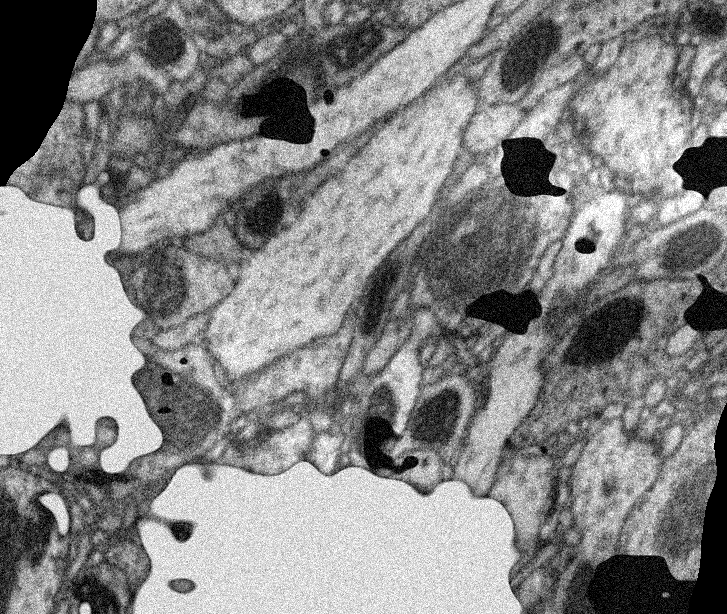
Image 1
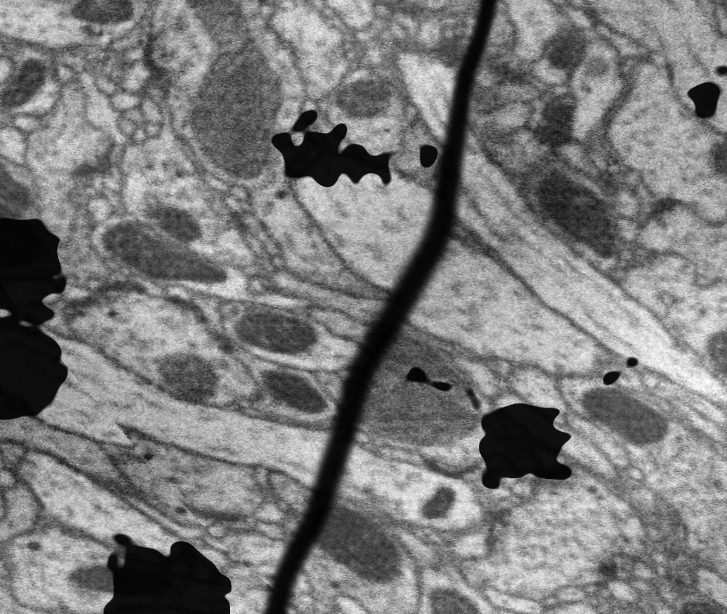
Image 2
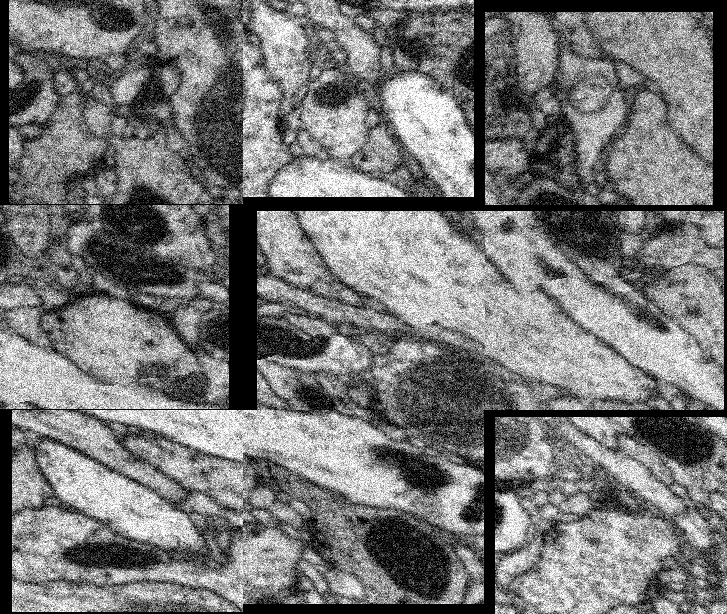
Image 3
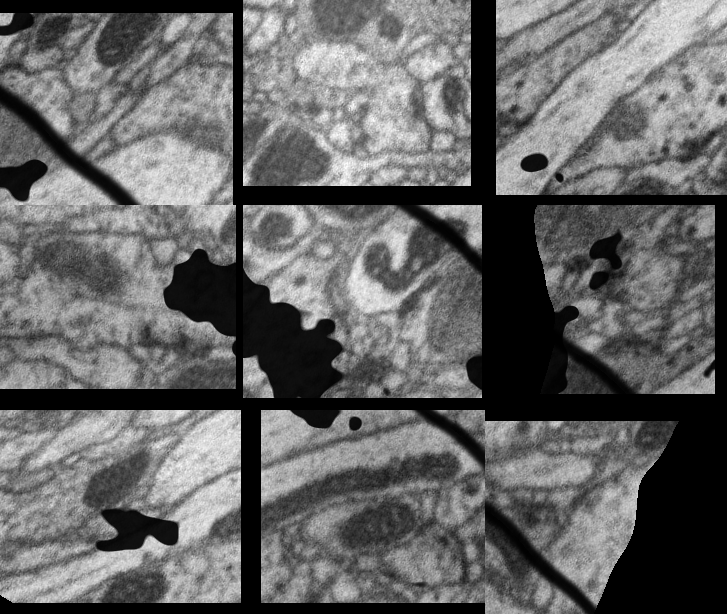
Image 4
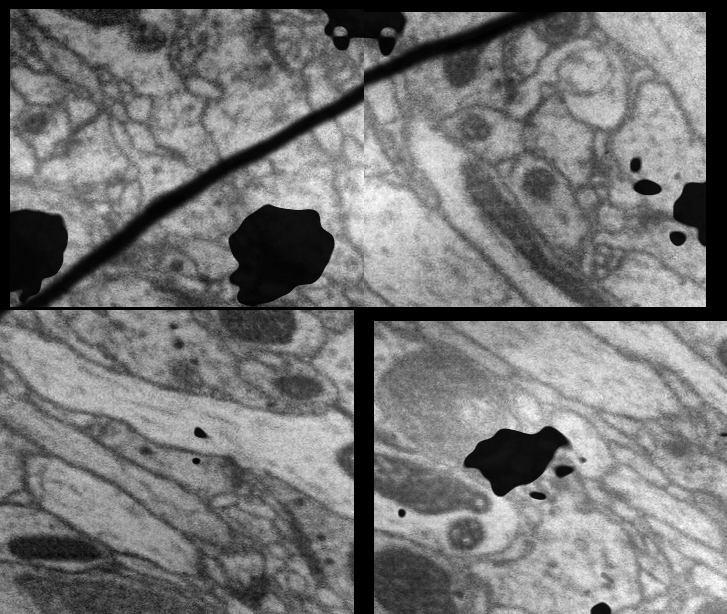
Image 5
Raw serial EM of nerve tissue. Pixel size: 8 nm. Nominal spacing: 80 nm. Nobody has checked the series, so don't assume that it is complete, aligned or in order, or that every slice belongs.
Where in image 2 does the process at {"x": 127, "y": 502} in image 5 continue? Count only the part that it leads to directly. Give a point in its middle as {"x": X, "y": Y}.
{"x": 79, "y": 503}

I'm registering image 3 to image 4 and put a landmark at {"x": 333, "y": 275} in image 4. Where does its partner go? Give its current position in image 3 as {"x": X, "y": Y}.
{"x": 516, "y": 561}

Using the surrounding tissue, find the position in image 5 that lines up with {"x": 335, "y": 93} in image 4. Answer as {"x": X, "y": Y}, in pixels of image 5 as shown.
{"x": 95, "y": 231}

